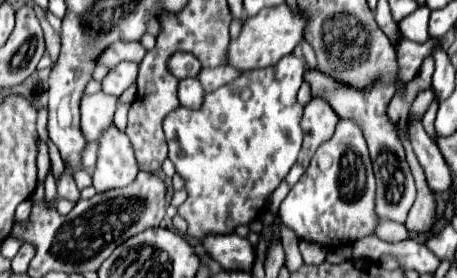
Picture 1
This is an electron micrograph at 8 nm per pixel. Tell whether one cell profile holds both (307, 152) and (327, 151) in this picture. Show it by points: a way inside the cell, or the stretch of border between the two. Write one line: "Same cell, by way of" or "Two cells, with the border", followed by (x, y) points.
Two cells, with the border (282, 201), (310, 165), (310, 160), (316, 153), (318, 146), (323, 141), (329, 140), (332, 137), (337, 121), (341, 119)

